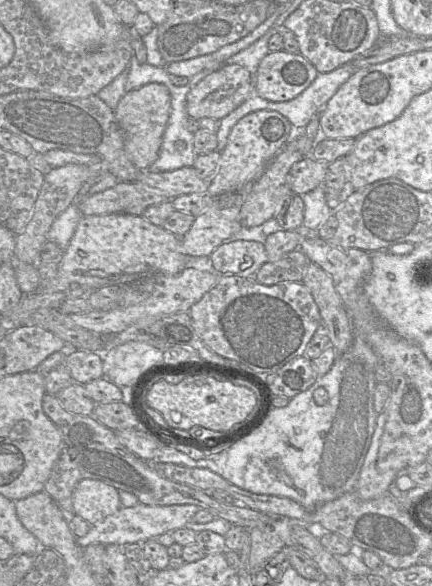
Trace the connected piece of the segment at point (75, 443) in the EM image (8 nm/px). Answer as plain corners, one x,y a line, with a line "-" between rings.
46,393
42,408
62,436
62,449
53,470
45,483
44,490
67,514
73,512
73,491
84,479
100,480
118,490
135,495
145,505
181,505
192,504
207,509
220,519
232,525
248,529
265,527
281,516
268,516
243,505
227,505
209,496
204,490
186,484
177,483
158,474
148,463
129,449
116,436
115,431
100,423
94,416
74,414
61,405
59,399

